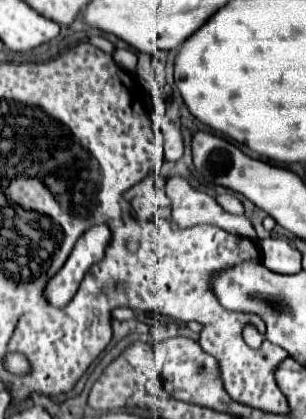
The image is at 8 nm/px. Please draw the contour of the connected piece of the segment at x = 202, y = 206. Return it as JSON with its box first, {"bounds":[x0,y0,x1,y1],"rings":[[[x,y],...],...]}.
{"bounds":[166,177,256,241],"rings":[[[170,177],[166,183],[166,195],[172,201],[172,219],[180,227],[194,227],[194,225],[216,225],[232,235],[248,237],[256,241],[256,231],[250,221],[240,215],[226,213],[214,197],[196,191],[184,177]]]}

